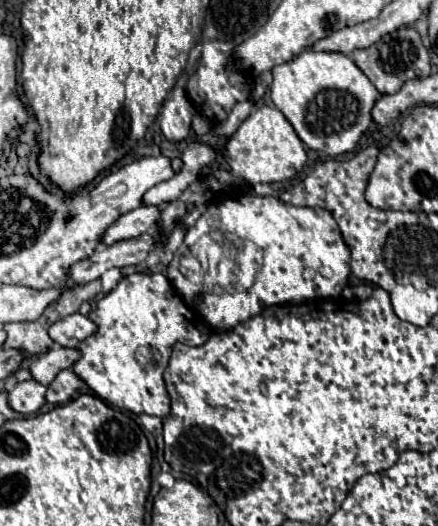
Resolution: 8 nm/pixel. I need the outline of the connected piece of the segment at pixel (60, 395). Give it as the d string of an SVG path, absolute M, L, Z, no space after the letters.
M63 370L47 388L47 402L65 404L83 386L83 380L73 370Z

